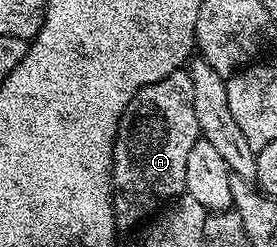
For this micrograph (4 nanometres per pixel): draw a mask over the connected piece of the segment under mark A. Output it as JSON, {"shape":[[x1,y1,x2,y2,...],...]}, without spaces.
{"shape":[[185,69,174,70,164,76,164,80,139,88,118,119,118,135,114,141,110,165,114,220,119,227,134,226,141,218,149,219,159,209,158,202,169,203,186,194,184,172,188,172,188,152,192,152,199,140,196,108,192,108,192,80]]}

